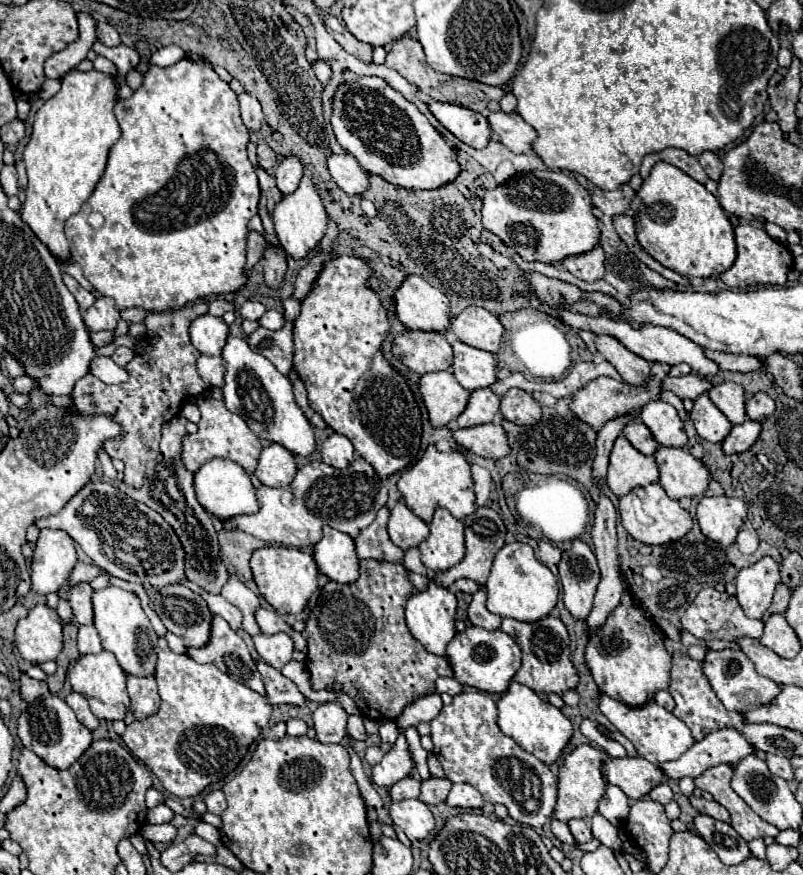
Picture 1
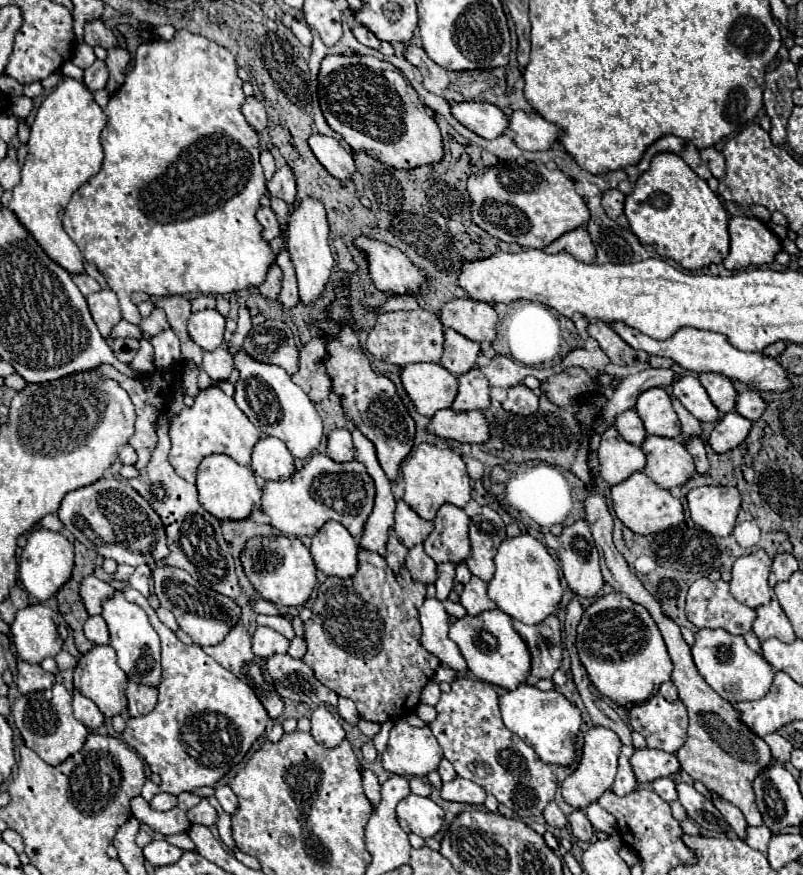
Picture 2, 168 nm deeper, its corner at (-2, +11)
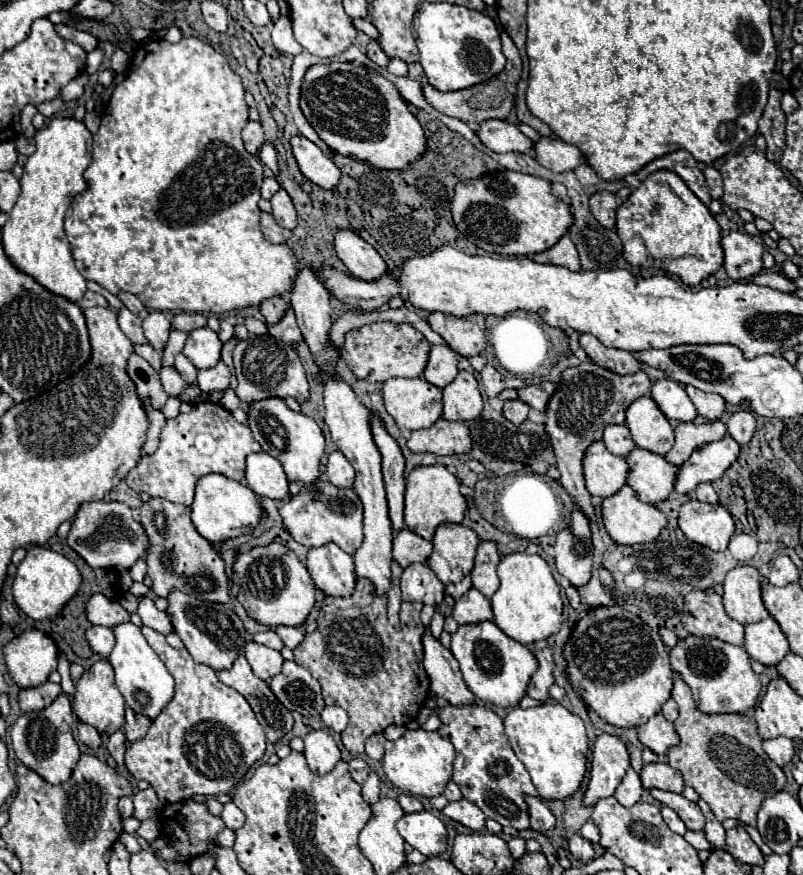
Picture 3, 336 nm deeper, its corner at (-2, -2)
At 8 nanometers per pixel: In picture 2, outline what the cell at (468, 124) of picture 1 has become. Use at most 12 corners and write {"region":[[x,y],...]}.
{"region":[[451,103],[463,127],[483,139],[503,135],[509,125],[491,103]]}

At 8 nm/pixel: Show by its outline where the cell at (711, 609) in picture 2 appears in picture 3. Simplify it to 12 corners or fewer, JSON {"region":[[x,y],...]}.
{"region":[[685,596],[689,634],[743,644],[743,624],[725,614],[721,596]]}

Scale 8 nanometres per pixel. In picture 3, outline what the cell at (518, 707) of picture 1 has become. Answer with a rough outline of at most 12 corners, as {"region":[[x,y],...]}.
{"region":[[561,704],[513,708],[505,734],[543,800],[581,788],[589,740]]}

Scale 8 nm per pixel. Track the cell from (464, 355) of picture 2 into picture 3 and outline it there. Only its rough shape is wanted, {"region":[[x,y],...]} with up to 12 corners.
{"region":[[431,346],[423,378],[445,388],[459,372],[449,346]]}

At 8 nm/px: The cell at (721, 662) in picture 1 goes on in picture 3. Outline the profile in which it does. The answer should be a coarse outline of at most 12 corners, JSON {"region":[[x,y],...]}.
{"region":[[687,636],[671,668],[703,714],[745,714],[761,682],[741,646]]}

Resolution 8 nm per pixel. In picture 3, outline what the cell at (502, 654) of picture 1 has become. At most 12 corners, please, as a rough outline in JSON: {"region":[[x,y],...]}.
{"region":[[495,622],[459,626],[451,652],[467,688],[519,704],[535,654]]}

